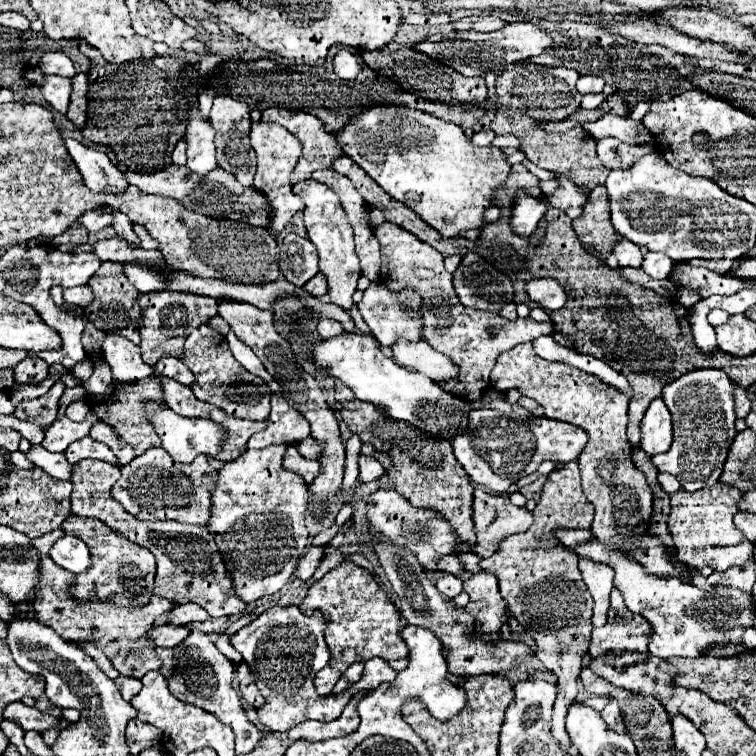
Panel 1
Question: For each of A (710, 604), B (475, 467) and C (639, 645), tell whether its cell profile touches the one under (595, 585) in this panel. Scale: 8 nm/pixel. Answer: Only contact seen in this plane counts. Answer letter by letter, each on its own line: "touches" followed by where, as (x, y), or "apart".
A: touches (602, 563)
B: apart
C: touches (609, 604)

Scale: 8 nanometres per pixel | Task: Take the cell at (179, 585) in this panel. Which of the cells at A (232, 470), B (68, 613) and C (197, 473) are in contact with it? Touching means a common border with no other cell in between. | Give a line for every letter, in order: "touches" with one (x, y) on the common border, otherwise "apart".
A: touches (225, 567)
B: touches (165, 599)
C: touches (143, 519)

